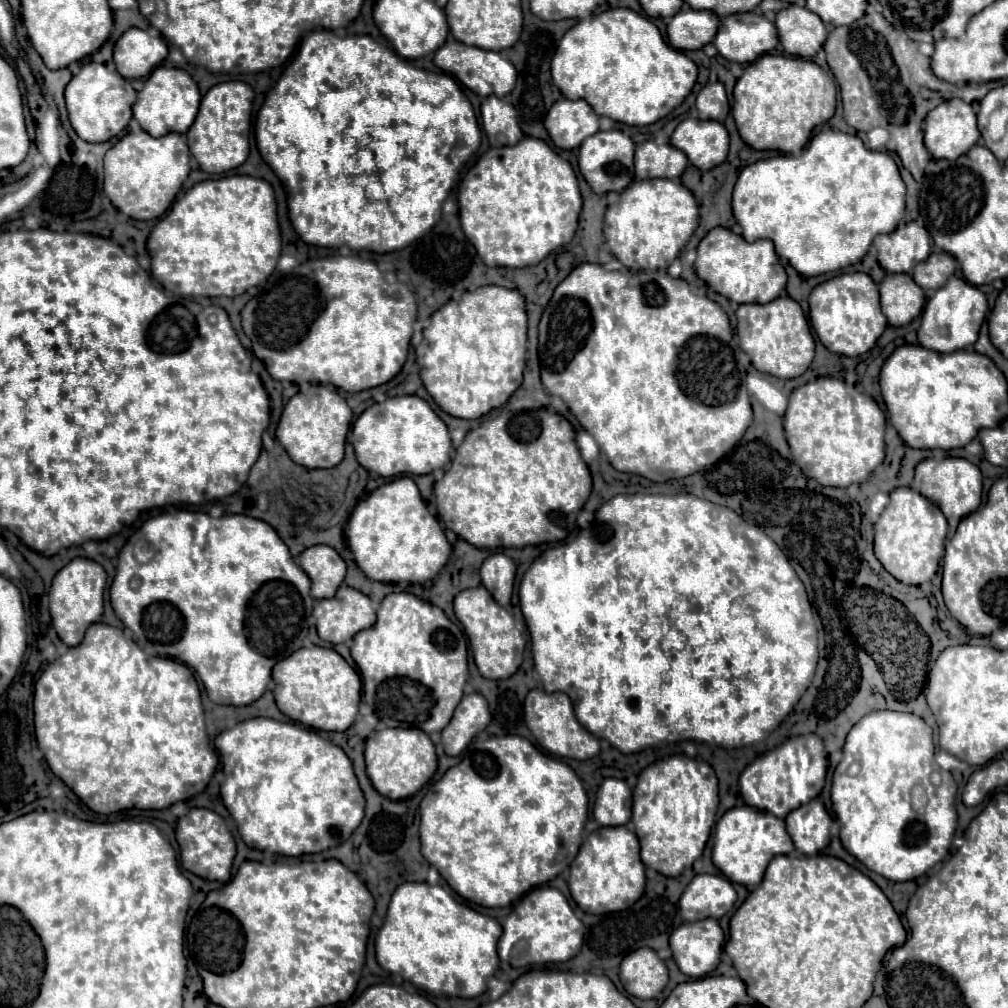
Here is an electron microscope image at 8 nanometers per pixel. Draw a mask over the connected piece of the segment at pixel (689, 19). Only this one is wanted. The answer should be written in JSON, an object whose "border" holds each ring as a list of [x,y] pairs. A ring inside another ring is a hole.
{"border":[[[680,10],[666,28],[668,42],[678,50],[698,50],[714,40],[714,32],[718,32],[718,16],[714,16],[714,12],[698,12],[698,10]]]}

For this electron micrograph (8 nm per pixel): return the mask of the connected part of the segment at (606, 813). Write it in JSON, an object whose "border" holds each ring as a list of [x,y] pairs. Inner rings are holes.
{"border":[[[606,778],[596,792],[594,818],[600,826],[624,826],[630,822],[632,792],[624,780]]]}

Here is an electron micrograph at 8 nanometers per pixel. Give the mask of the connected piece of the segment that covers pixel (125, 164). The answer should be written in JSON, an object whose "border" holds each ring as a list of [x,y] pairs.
{"border":[[[148,132],[126,134],[104,156],[104,192],[112,204],[134,220],[160,218],[190,172],[190,152],[182,134],[170,132],[162,138],[152,138]]]}

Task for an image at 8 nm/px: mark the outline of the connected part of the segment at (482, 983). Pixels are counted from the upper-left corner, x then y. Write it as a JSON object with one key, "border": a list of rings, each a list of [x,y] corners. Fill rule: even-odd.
{"border":[[[404,882],[392,894],[374,946],[376,960],[384,970],[398,972],[424,992],[474,998],[486,992],[486,980],[498,968],[496,944],[500,936],[502,926],[494,918],[454,900],[442,886]]]}

